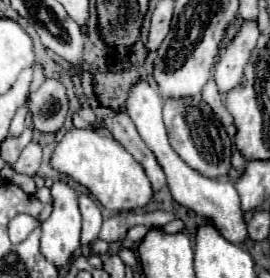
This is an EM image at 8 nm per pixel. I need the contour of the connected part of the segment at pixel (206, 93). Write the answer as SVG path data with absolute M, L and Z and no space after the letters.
M209 81L209 83L203 87L203 101L213 109L213 113L217 115L217 119L221 119L221 123L223 123L227 135L233 139L235 133L237 133L237 127L235 127L235 123L233 123L233 117L229 115L229 111L225 109L225 105L223 105L223 101L221 101L221 95L219 95L219 91L217 91L215 81Z

